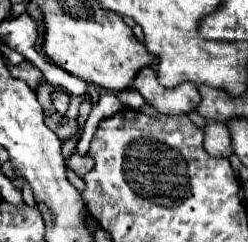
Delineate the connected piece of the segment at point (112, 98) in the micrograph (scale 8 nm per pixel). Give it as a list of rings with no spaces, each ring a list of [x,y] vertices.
[[[105,92],[105,94],[99,96],[99,102],[97,102],[97,106],[91,110],[89,120],[87,120],[87,124],[85,124],[85,132],[83,132],[83,136],[81,136],[79,144],[77,144],[77,152],[79,152],[81,156],[87,156],[91,138],[93,138],[93,134],[95,134],[95,130],[97,130],[97,124],[99,124],[103,118],[109,118],[111,114],[117,114],[119,110],[123,110],[123,104],[119,102],[119,98],[117,98],[115,94],[107,94],[107,92]]]

